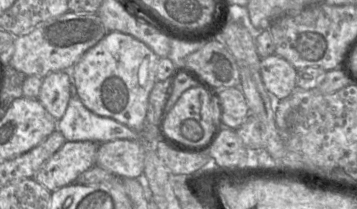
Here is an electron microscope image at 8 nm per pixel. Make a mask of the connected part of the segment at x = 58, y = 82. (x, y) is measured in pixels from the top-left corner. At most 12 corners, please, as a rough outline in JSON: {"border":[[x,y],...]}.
{"border":[[72,68],[43,78],[39,102],[59,121],[71,97]]}

